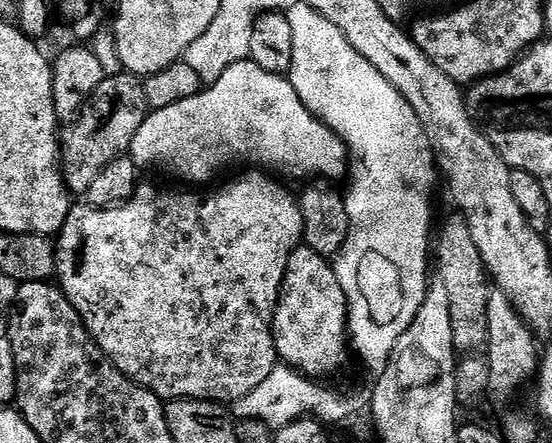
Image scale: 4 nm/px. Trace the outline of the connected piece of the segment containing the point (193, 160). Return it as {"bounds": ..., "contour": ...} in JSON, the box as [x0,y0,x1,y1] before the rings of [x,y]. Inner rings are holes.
{"bounds":[129,59,349,183],"contour":[[[250,59],[230,65],[217,80],[200,89],[197,95],[181,99],[181,103],[173,103],[173,107],[148,112],[133,135],[129,156],[136,166],[164,169],[183,181],[207,181],[214,173],[229,168],[234,161],[252,161],[255,164],[252,166],[284,178],[311,177],[307,179],[326,179],[331,183],[335,183],[338,177],[346,178],[349,173],[346,143],[324,121],[307,110],[284,74],[265,71]]]}

